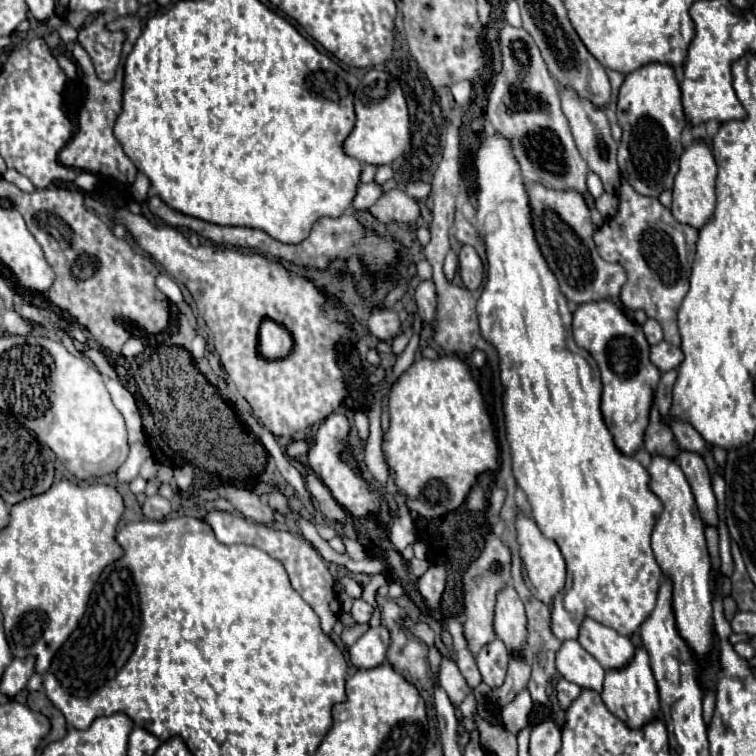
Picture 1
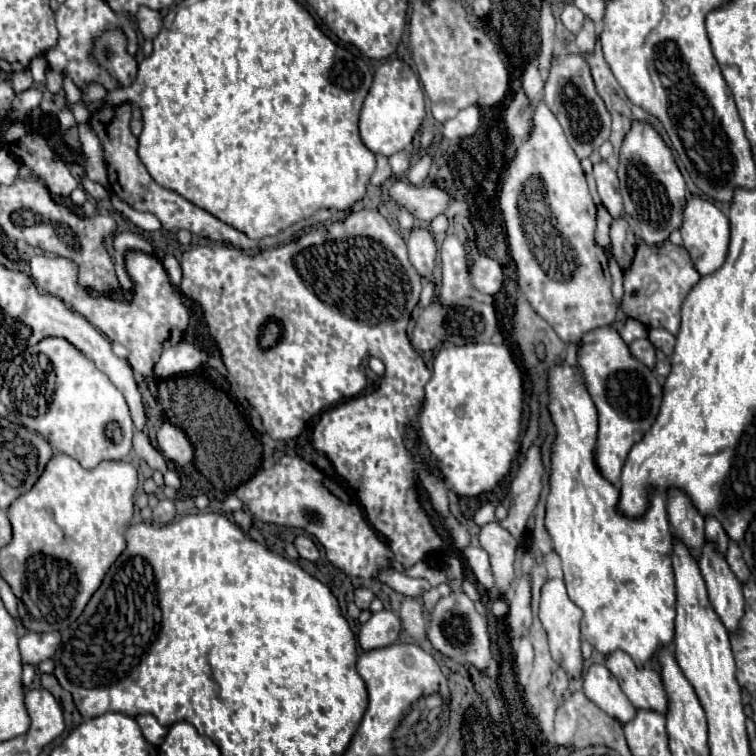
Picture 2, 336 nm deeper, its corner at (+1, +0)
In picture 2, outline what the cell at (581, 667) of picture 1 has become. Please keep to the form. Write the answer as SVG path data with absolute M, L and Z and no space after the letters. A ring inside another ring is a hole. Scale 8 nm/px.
M589 665L583 673L583 693L589 701L593 701L601 711L613 715L617 721L627 723L633 719L635 707L629 703L625 693L621 691L617 679L605 665Z

